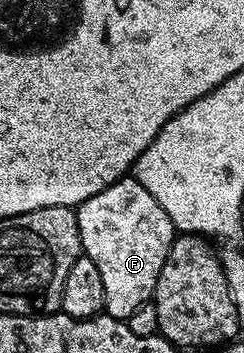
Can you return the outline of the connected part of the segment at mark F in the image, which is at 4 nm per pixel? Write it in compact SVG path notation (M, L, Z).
M128 175L103 189L98 195L82 202L76 209L76 218L83 256L94 259L102 275L102 284L108 293L104 313L127 322L128 317L134 315L138 307L142 307L142 303L153 300L162 263L166 263L166 255L170 255L170 247L174 240L170 215L166 215L166 211L158 207L158 199L154 199L154 195L150 195L150 191L146 191L146 187L142 187L142 183L138 183L135 176Z

